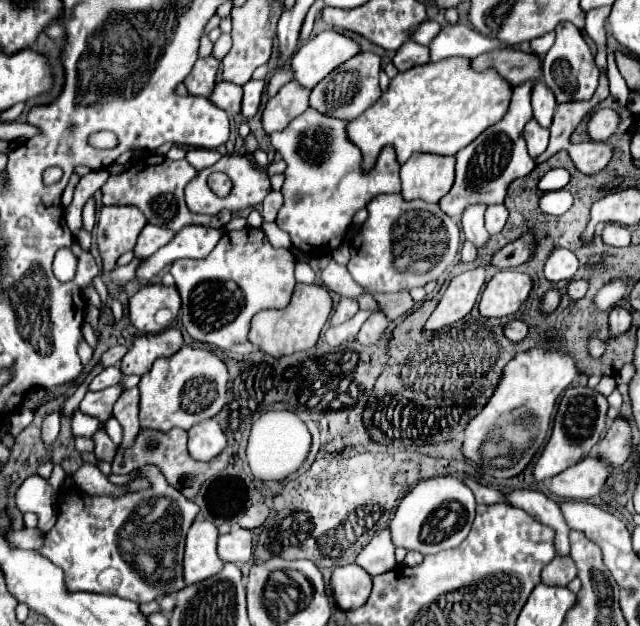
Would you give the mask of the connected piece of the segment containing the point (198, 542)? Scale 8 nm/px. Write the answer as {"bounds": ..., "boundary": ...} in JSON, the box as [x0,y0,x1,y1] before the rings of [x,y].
{"bounds":[183,522,223,584],"boundary":[[[193,522],[185,538],[183,578],[187,584],[215,576],[223,568],[223,560],[217,554],[217,528],[213,522]]]}

